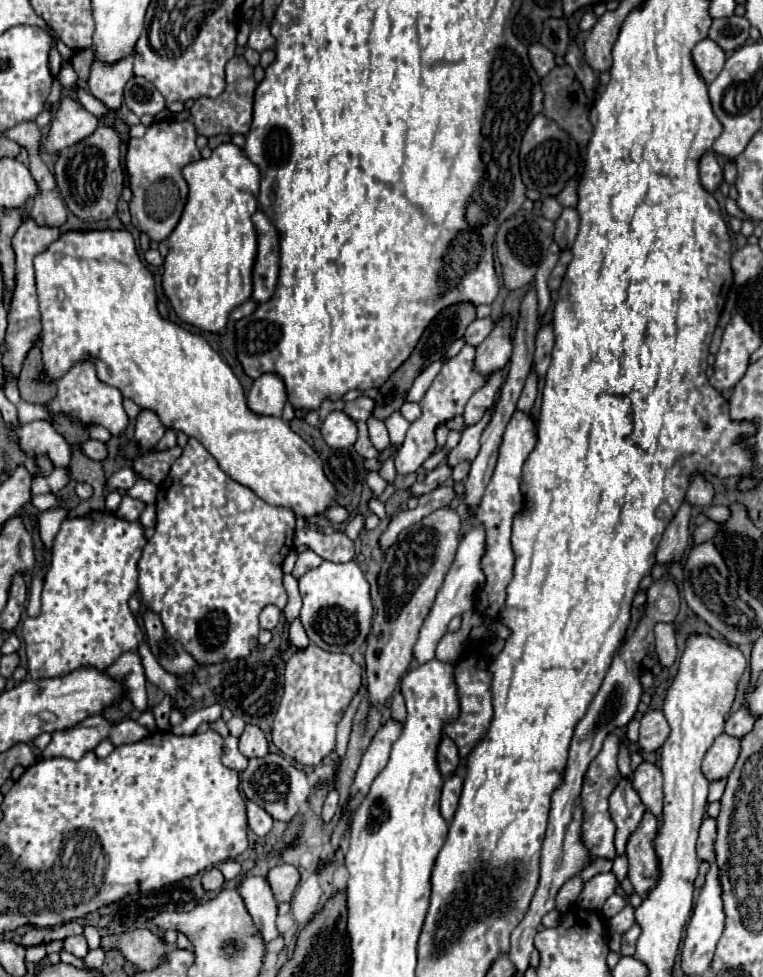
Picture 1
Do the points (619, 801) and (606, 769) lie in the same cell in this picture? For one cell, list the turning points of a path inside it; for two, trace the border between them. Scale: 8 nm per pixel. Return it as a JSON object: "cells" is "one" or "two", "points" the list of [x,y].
{"cells":"two","points":[[616,856],[614,846],[616,825],[609,813],[608,800],[622,777]]}

